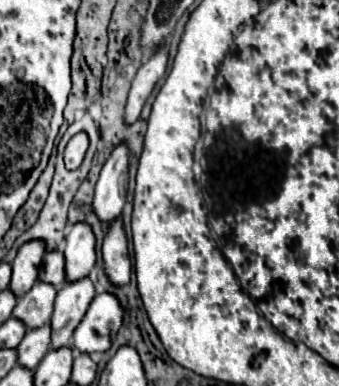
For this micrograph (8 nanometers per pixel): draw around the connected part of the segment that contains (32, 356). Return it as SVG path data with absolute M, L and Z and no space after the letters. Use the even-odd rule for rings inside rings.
M50 324L28 330L22 342L18 344L18 364L26 368L36 368L52 346L50 336L52 336Z

